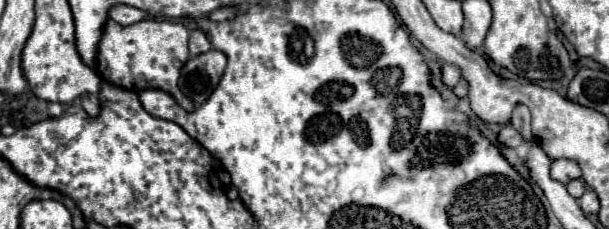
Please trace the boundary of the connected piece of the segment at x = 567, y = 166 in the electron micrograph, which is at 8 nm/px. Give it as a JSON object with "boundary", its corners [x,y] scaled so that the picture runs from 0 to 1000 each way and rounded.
{"boundary":[[[910,699],[903,725],[903,769],[923,803],[933,803],[943,777],[952,777],[952,725],[943,699]]]}

